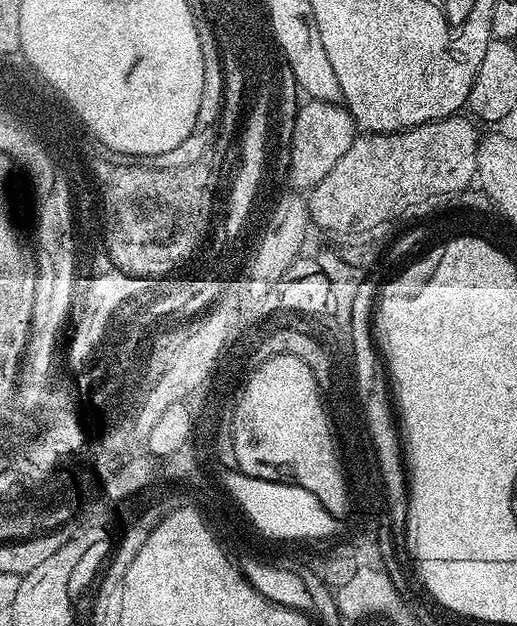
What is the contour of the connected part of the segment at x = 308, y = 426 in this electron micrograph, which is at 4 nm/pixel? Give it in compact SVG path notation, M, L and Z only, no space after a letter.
M282 354L262 362L247 377L241 402L233 418L235 467L259 480L273 480L279 484L293 484L318 498L324 509L337 518L344 518L344 480L338 479L336 460L330 454L326 417L320 413L320 392L306 362L290 354Z

